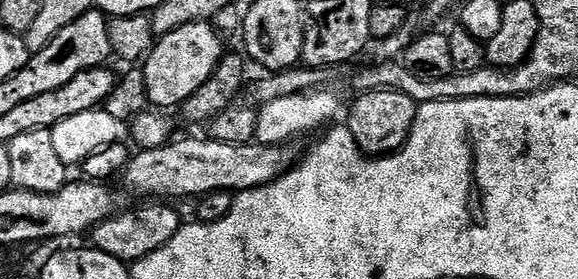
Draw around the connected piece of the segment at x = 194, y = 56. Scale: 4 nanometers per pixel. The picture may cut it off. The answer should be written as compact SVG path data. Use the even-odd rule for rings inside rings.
M209 22L183 24L183 28L175 28L175 32L160 35L156 39L153 49L149 51L143 62L147 96L150 103L157 108L170 108L169 106L180 107L187 101L211 76L211 72L215 72L215 68L219 64L223 53L221 42L223 42L222 35L218 34L216 26Z

